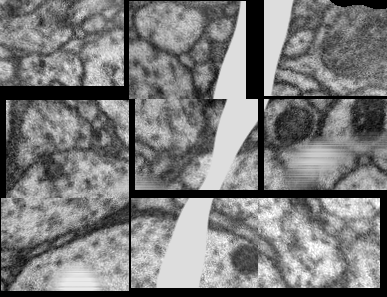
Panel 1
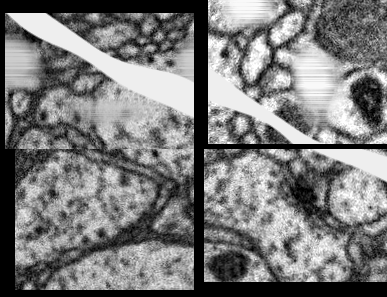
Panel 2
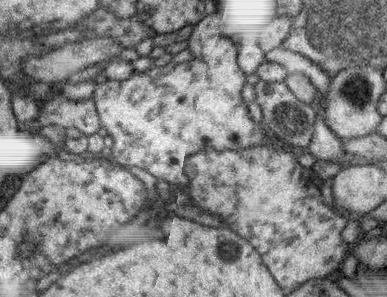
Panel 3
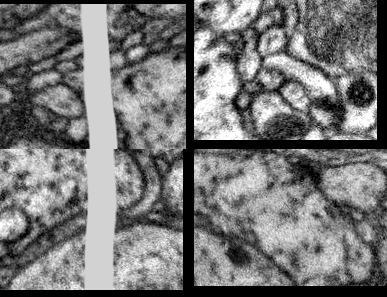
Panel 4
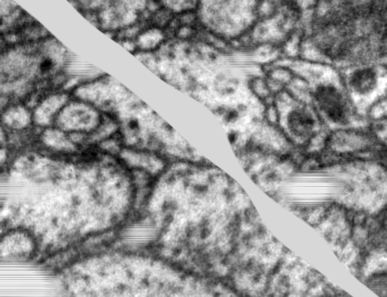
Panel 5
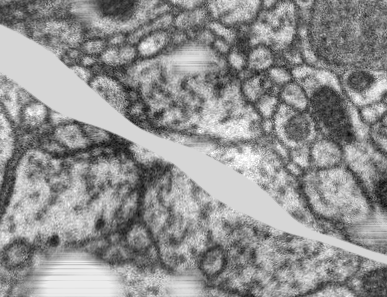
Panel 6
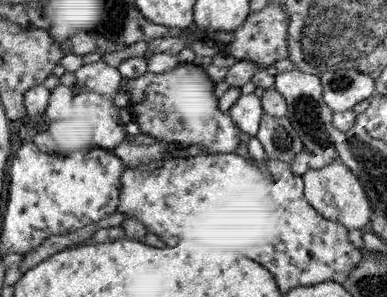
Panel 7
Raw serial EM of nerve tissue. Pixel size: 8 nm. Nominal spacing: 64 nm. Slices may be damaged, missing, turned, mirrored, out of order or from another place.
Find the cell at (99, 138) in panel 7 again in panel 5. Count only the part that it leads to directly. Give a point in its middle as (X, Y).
(75, 117)

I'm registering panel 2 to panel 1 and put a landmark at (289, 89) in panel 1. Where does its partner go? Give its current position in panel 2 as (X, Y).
(281, 76)

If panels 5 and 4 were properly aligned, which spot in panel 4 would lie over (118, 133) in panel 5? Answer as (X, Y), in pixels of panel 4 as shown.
(130, 132)

